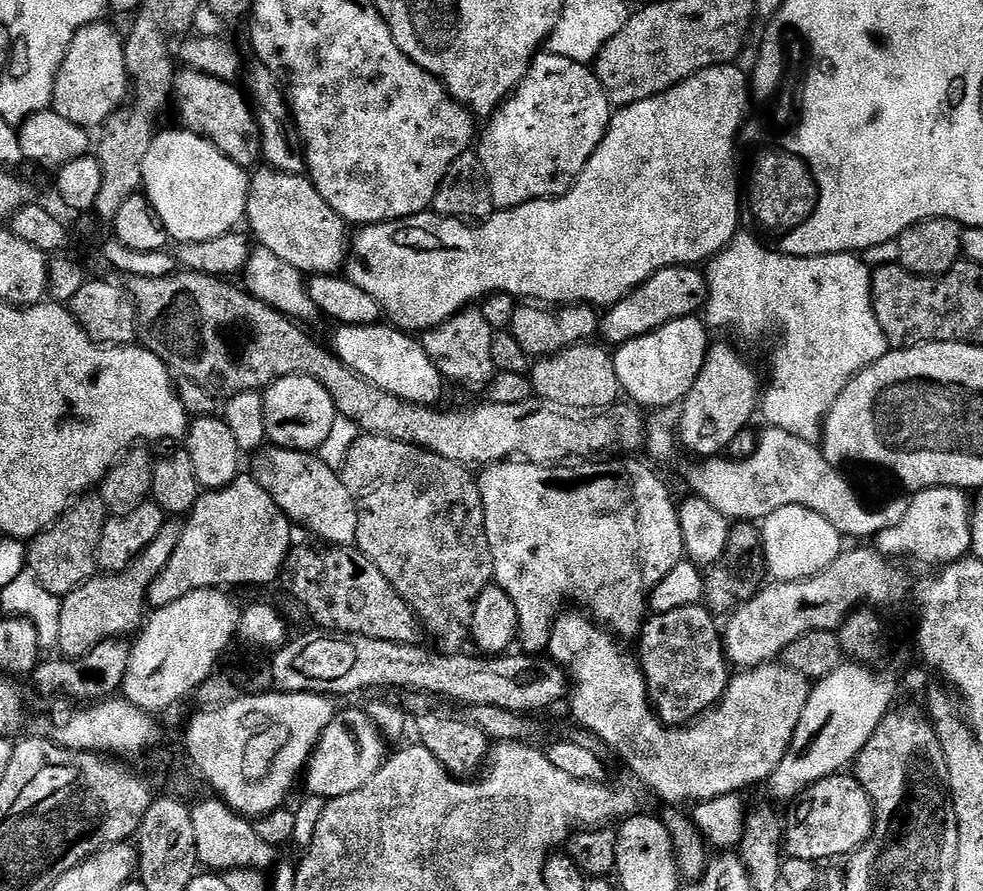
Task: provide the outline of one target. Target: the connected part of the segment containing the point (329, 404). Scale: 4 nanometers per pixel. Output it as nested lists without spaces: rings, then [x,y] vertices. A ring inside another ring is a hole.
[[[287,376],[275,380],[263,393],[263,398],[268,440],[273,445],[303,450],[318,450],[324,445],[338,415],[326,386],[310,376]]]

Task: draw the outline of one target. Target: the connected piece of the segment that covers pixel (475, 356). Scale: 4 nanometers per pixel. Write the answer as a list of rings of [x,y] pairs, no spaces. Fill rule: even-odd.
[[[465,310],[456,313],[436,328],[423,333],[424,349],[438,370],[449,381],[461,380],[464,384],[487,385],[496,376],[498,369],[492,357],[492,337],[494,329],[480,310]]]

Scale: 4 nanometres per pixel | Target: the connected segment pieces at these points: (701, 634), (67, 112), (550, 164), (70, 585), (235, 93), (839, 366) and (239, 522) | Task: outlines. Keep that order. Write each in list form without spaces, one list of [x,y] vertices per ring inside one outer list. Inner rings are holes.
[[[703,603],[682,606],[682,610],[657,612],[647,617],[638,637],[640,652],[638,663],[644,669],[644,680],[648,684],[648,696],[657,715],[669,726],[683,726],[700,719],[706,712],[719,704],[728,688],[730,661],[724,651],[724,638],[721,625],[716,625],[717,617],[711,608]]]
[[[108,22],[87,24],[77,30],[54,82],[51,107],[55,112],[80,128],[95,130],[121,111],[120,103],[130,96],[124,42],[125,37],[121,33],[119,36]]]
[[[547,50],[541,51],[532,59],[528,76],[520,87],[496,109],[490,120],[492,125],[485,132],[483,129],[480,148],[478,144],[478,155],[486,166],[493,205],[507,210],[532,200],[551,200],[570,191],[586,162],[590,162],[594,150],[598,150],[603,142],[613,115],[614,105],[589,65],[562,58]]]
[[[99,495],[91,496],[84,498],[89,500],[81,499],[73,503],[51,528],[33,536],[28,544],[28,568],[36,575],[36,580],[42,587],[61,598],[85,584],[98,572],[106,505]]]
[[[184,66],[173,79],[172,96],[174,104],[176,100],[176,112],[180,115],[179,123],[183,127],[199,132],[209,140],[215,140],[235,164],[248,170],[261,163],[262,139],[256,112],[249,97],[241,89],[240,93],[236,86],[235,83]]]
[[[747,230],[741,231],[728,247],[723,248],[719,254],[713,256],[706,264],[706,279],[708,281],[708,302],[706,305],[706,320],[713,329],[729,328],[740,336],[760,336],[773,328],[780,335],[780,341],[772,352],[772,381],[767,381],[762,392],[759,411],[764,412],[764,424],[773,428],[780,428],[783,432],[794,434],[800,440],[816,442],[821,439],[824,430],[824,419],[828,411],[838,402],[838,394],[846,390],[848,383],[862,370],[866,370],[874,362],[878,362],[888,351],[890,345],[882,326],[878,326],[878,318],[874,314],[872,305],[872,273],[873,269],[864,263],[859,255],[850,252],[830,252],[826,256],[787,256],[784,252],[777,252],[767,243],[759,244]]]
[[[241,474],[236,477],[234,482],[230,482],[225,488],[214,488],[205,491],[198,498],[198,502],[192,508],[190,513],[191,519],[184,524],[184,533],[182,534],[182,542],[178,542],[178,550],[174,550],[174,558],[170,558],[170,562],[166,562],[166,570],[162,570],[162,574],[158,574],[158,578],[154,580],[150,590],[148,591],[148,601],[153,609],[162,606],[170,606],[170,602],[178,602],[178,598],[186,598],[186,594],[194,594],[194,590],[202,590],[203,588],[227,589],[227,584],[272,584],[280,576],[280,571],[285,571],[289,555],[294,547],[292,541],[292,529],[294,524],[289,516],[283,512],[278,503],[262,488],[252,474]]]

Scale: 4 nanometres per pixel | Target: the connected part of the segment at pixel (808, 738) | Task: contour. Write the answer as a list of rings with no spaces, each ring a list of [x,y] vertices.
[[[845,662],[826,678],[815,681],[802,710],[798,730],[782,762],[770,777],[772,792],[780,800],[795,801],[804,789],[827,776],[845,771],[874,738],[874,730],[893,707],[896,684],[876,673],[877,669],[859,662]]]

